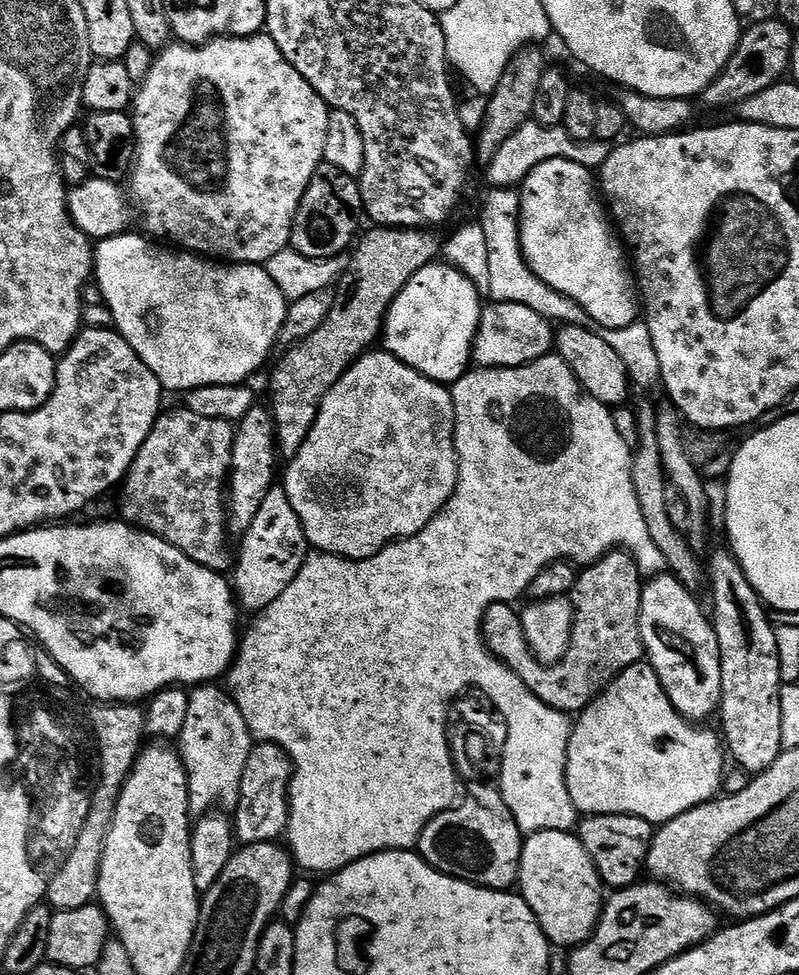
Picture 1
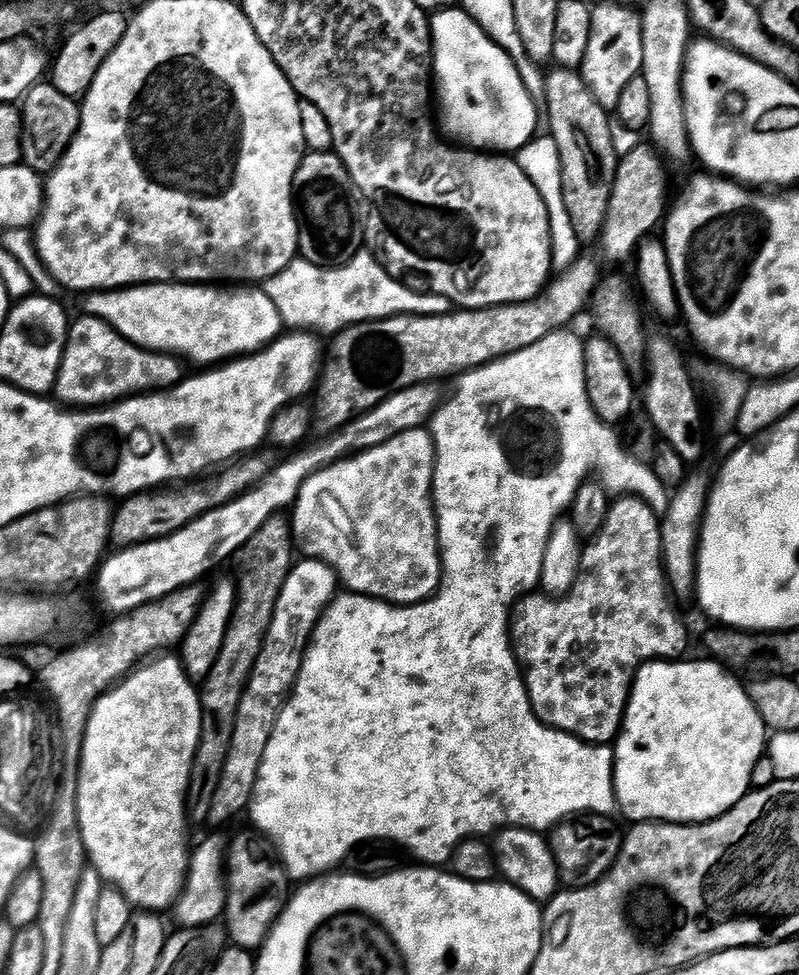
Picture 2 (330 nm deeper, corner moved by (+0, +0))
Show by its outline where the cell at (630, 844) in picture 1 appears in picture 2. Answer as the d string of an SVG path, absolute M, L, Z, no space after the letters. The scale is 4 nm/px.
M584 814L579 818L566 819L555 826L550 836L550 847L565 885L573 884L571 887L576 890L587 888L589 884L598 883L610 871L620 856L622 843L622 832L612 822L607 816Z

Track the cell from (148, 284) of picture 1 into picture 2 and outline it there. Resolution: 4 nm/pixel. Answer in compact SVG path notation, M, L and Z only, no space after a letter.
M169 282L167 284L133 284L125 288L115 290L97 290L87 297L83 311L89 316L97 316L99 320L105 320L108 325L120 336L126 337L131 344L136 344L139 348L146 348L149 352L163 352L171 354L177 358L183 358L185 361L193 360L200 366L219 366L233 358L243 358L253 352L259 352L262 348L267 348L273 340L277 339L282 332L282 321L274 302L263 290L256 286L213 286L211 283L202 284L181 284L179 282Z

